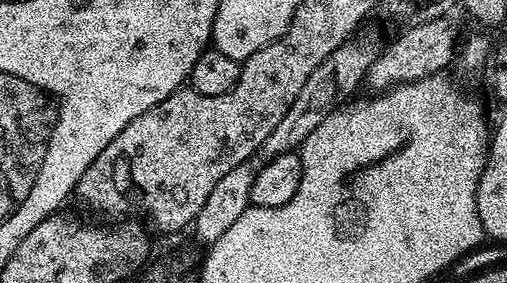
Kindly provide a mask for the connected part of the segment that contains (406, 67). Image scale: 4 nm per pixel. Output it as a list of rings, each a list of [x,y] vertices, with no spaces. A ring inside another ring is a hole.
[[[426,20],[405,27],[404,32],[393,44],[388,45],[379,53],[375,63],[366,73],[367,87],[372,87],[373,93],[379,94],[395,88],[398,84],[409,84],[427,76],[435,76],[445,71],[448,63],[453,63],[458,50],[456,28],[448,20]]]

